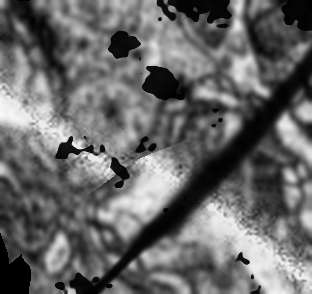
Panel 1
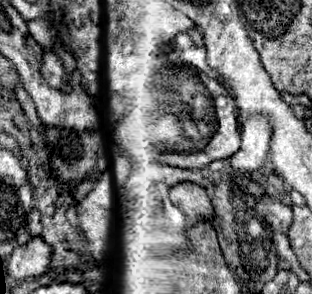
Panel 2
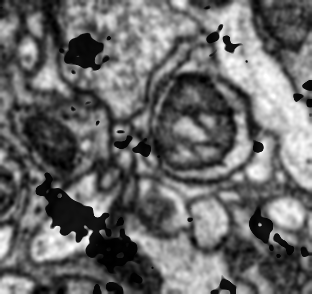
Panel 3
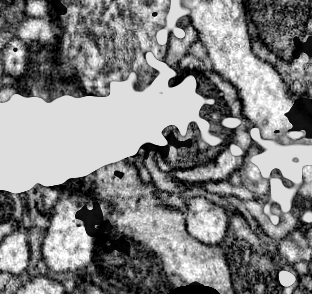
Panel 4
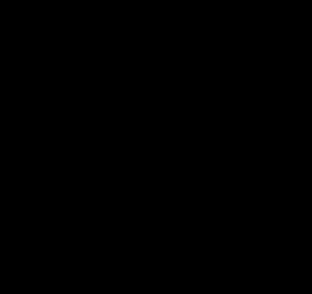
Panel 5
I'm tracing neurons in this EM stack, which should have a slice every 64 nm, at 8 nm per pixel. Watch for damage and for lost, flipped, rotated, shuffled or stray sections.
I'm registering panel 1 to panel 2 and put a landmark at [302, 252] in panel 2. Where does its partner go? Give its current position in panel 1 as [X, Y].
[304, 222]

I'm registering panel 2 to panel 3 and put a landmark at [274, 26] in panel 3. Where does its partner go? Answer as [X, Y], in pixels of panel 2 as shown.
[255, 27]

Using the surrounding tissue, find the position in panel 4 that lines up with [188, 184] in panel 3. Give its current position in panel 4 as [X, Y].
[185, 180]

